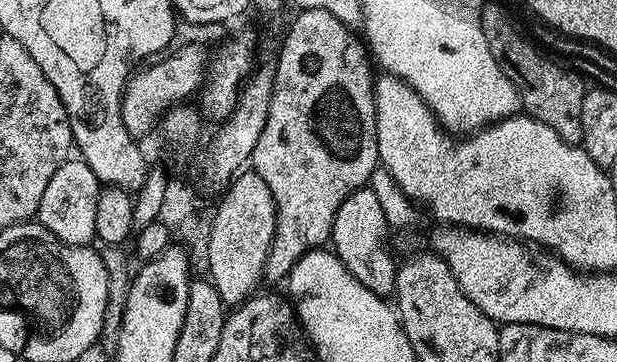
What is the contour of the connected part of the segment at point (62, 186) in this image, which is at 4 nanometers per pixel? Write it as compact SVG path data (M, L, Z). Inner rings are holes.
M68 158L64 164L57 166L53 178L49 178L49 186L45 186L45 195L41 198L41 206L37 213L38 223L44 224L63 244L90 245L96 239L97 226L97 198L100 190L99 179L93 170L81 158Z

